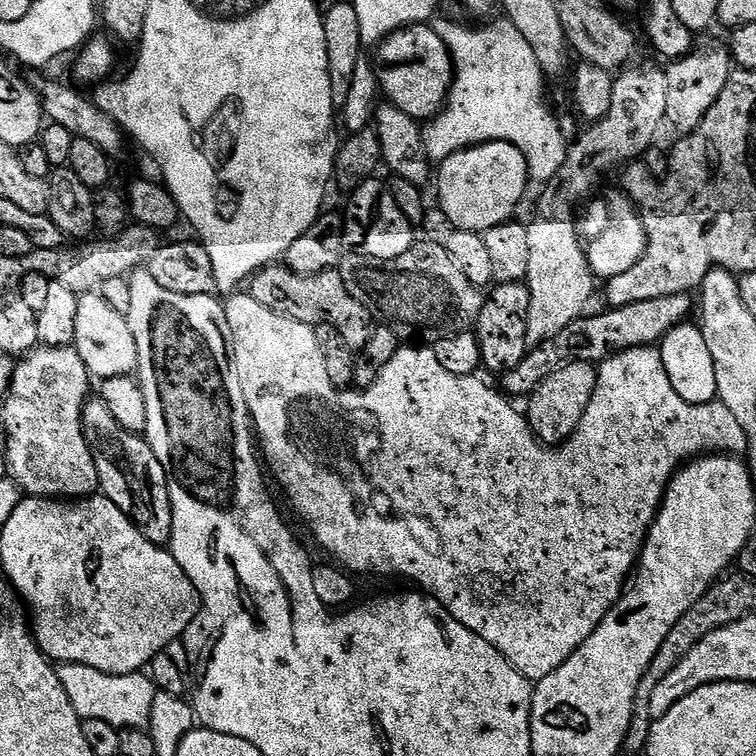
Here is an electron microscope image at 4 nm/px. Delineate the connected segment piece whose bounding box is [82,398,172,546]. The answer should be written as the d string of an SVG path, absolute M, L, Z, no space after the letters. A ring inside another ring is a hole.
M99 398L89 399L82 414L84 437L92 451L94 466L98 470L100 492L122 514L132 519L132 524L150 542L161 546L172 539L172 503L168 489L168 475L162 470L162 462L154 458L154 450L143 435L126 430L114 422L114 414Z

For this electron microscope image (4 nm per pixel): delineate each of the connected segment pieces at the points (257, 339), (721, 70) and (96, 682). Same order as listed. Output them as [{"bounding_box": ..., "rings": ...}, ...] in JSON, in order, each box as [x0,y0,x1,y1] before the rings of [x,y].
[{"bounding_box":[223,290,746,682],"rings":[[[244,290],[229,295],[223,305],[232,359],[238,382],[242,382],[242,394],[246,394],[246,406],[252,416],[252,427],[258,437],[263,463],[270,476],[272,471],[273,478],[288,495],[293,510],[308,523],[313,538],[333,556],[331,559],[337,565],[343,566],[349,573],[405,576],[413,580],[417,589],[438,601],[455,620],[462,622],[462,626],[478,634],[478,638],[486,638],[494,650],[508,659],[514,670],[533,682],[546,678],[546,674],[554,674],[554,670],[558,670],[558,666],[562,666],[562,662],[566,662],[566,658],[570,658],[570,654],[574,654],[574,650],[578,650],[578,646],[582,646],[582,642],[586,642],[586,638],[598,630],[602,618],[606,618],[608,611],[623,596],[644,550],[644,539],[656,521],[660,501],[664,499],[677,469],[693,458],[716,454],[721,450],[736,454],[746,446],[742,426],[738,426],[734,414],[723,403],[715,400],[691,405],[675,392],[660,357],[660,348],[656,346],[631,348],[609,356],[599,365],[594,398],[590,406],[586,406],[586,414],[582,414],[578,430],[574,430],[571,438],[559,446],[545,446],[536,439],[532,427],[528,425],[527,415],[521,409],[519,412],[507,395],[483,384],[479,375],[450,374],[450,370],[445,370],[439,364],[431,346],[402,346],[398,354],[394,354],[394,358],[382,366],[378,378],[370,387],[339,389],[330,380],[328,363],[319,349],[313,325],[283,316],[281,312],[271,312]]]},{"bounding_box":[664,40,734,136],"rings":[[[704,40],[695,45],[680,60],[671,61],[664,68],[666,78],[666,114],[667,127],[672,127],[676,134],[689,136],[700,125],[702,118],[718,102],[718,94],[726,90],[726,82],[732,77],[734,61],[729,45],[723,40]]]},{"bounding_box":[58,663,156,729],"rings":[[[63,663],[58,669],[59,680],[81,720],[102,718],[118,729],[143,728],[148,725],[156,686],[147,673],[108,675],[81,664]]]}]

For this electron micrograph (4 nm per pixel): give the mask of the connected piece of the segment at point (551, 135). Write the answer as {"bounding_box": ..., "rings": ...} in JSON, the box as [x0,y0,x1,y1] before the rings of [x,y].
{"bounding_box":[423,24,570,178],"rings":[[[456,24],[449,26],[444,36],[444,44],[452,56],[454,79],[448,92],[447,105],[440,109],[437,116],[427,121],[423,129],[424,149],[429,161],[442,162],[467,148],[477,148],[480,144],[492,144],[501,140],[513,144],[524,155],[531,166],[533,177],[551,178],[562,166],[570,144],[569,141],[564,141],[564,132],[560,129],[555,114],[544,101],[546,77],[538,66],[538,58],[534,58],[534,50],[530,50],[530,46],[526,46],[526,42],[519,36],[508,32],[499,36],[492,28],[476,33],[468,28],[460,29]]]}

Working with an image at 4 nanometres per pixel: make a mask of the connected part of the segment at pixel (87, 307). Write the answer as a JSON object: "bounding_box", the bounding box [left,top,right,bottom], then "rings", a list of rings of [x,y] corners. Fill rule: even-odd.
{"bounding_box":[74,292,138,381],"rings":[[[85,292],[78,302],[78,318],[74,318],[74,330],[76,331],[76,353],[86,362],[89,373],[97,381],[118,378],[119,376],[132,376],[138,369],[138,346],[134,342],[134,334],[130,334],[127,316],[118,314],[118,310],[110,307],[110,302],[102,298],[99,292]]]}

